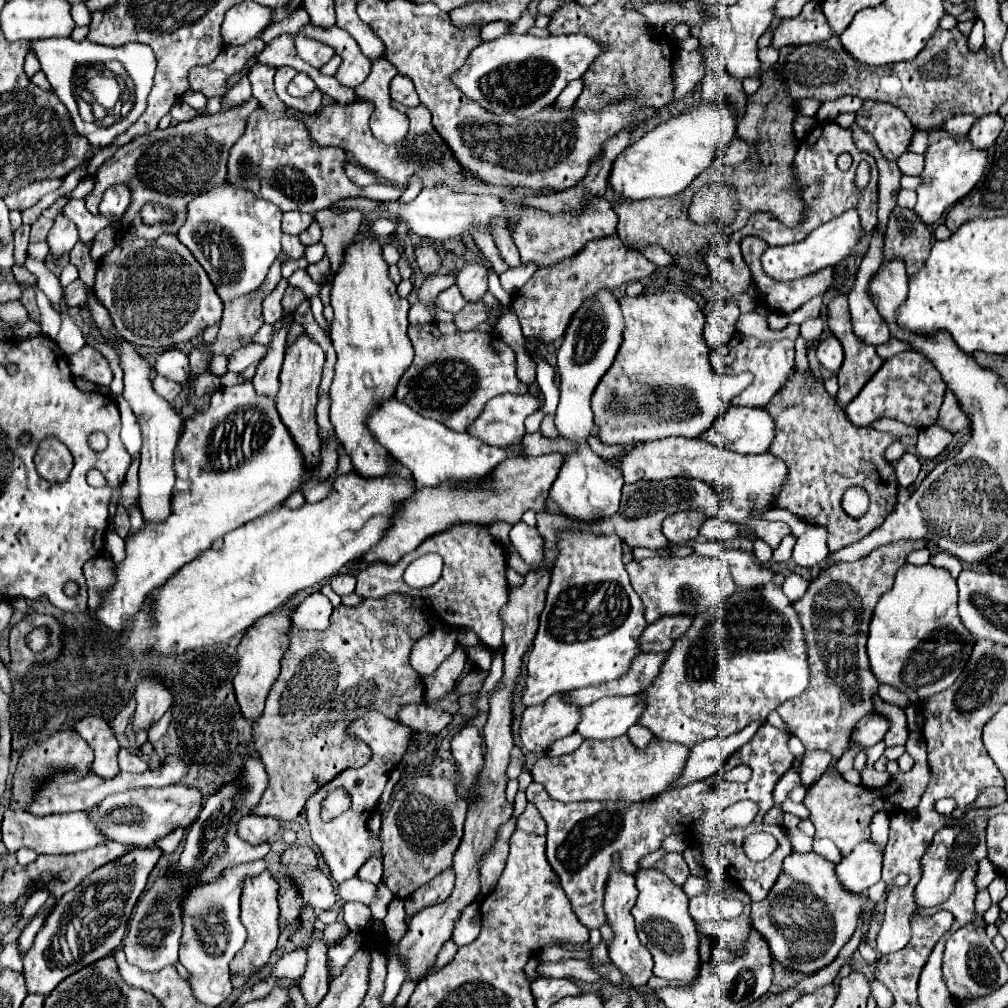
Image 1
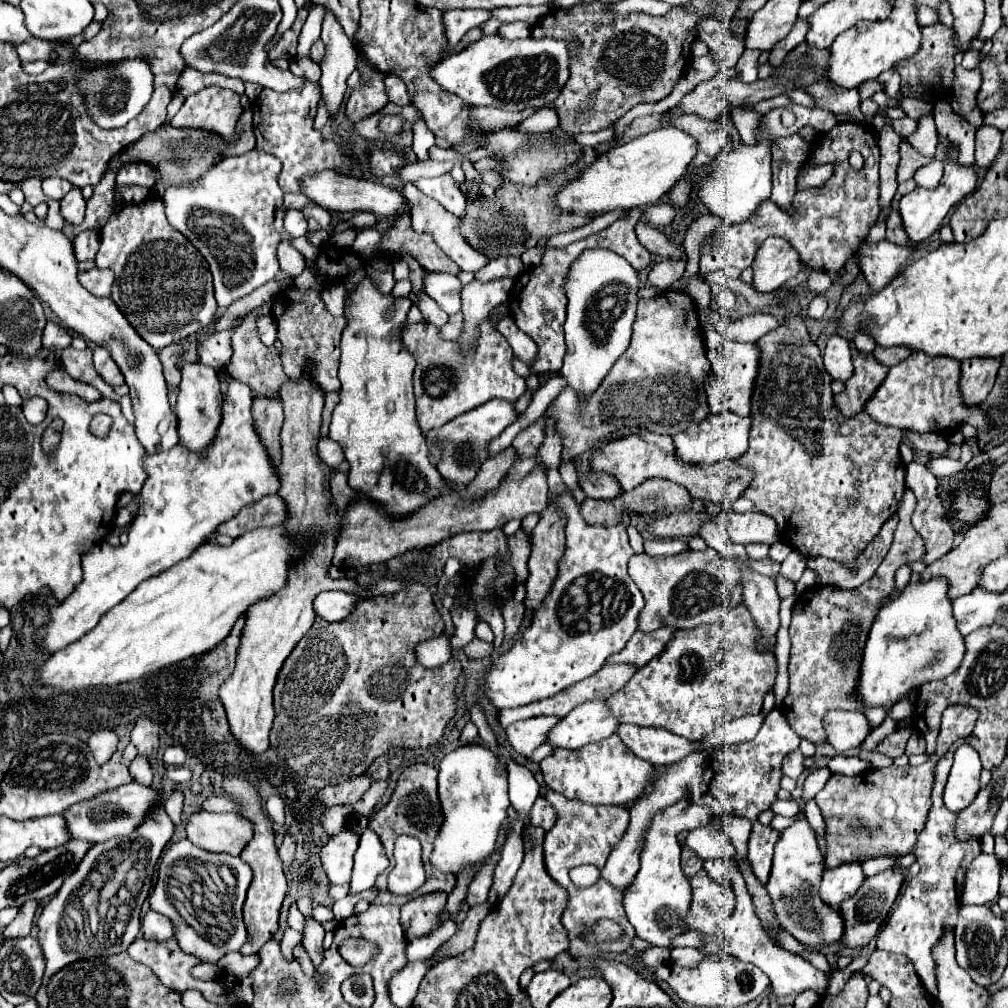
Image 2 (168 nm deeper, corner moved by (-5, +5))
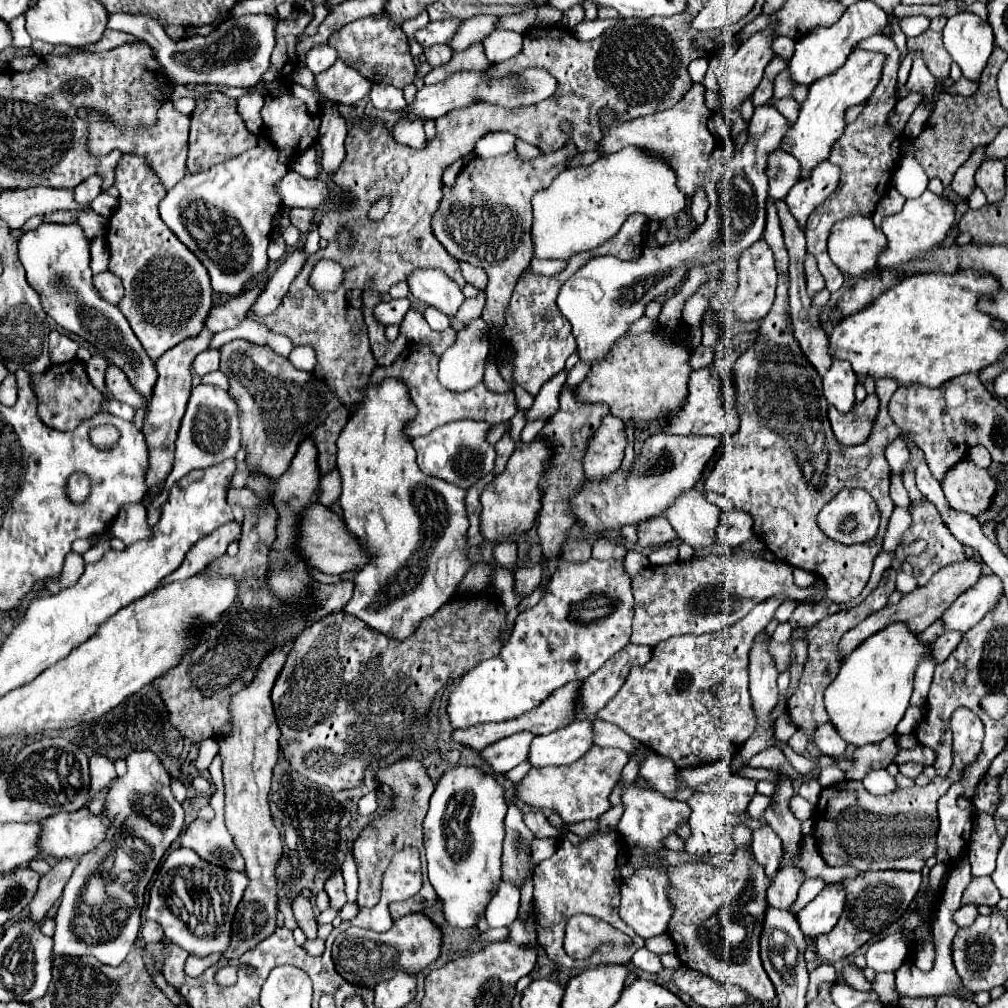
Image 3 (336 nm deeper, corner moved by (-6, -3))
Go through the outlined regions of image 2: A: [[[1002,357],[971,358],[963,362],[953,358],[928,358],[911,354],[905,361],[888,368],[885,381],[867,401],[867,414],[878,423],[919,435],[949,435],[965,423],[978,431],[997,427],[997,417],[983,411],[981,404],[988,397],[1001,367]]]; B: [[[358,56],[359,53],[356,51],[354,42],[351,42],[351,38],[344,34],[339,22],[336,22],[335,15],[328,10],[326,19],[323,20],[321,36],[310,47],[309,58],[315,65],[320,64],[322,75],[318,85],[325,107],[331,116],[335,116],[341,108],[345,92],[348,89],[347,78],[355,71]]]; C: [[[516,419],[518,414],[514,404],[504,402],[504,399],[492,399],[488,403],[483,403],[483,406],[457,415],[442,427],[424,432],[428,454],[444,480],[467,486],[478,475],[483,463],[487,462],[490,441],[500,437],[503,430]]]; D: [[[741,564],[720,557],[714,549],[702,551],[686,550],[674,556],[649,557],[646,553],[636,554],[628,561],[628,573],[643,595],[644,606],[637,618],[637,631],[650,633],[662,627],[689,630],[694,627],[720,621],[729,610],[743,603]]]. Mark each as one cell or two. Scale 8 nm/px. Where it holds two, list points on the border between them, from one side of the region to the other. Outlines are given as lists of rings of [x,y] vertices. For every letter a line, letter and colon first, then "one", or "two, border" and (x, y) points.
A: two, border (961, 362), (959, 385), (963, 401), (967, 404), (980, 404)
B: two, border (320, 38), (325, 50), (320, 63)
C: one
D: one

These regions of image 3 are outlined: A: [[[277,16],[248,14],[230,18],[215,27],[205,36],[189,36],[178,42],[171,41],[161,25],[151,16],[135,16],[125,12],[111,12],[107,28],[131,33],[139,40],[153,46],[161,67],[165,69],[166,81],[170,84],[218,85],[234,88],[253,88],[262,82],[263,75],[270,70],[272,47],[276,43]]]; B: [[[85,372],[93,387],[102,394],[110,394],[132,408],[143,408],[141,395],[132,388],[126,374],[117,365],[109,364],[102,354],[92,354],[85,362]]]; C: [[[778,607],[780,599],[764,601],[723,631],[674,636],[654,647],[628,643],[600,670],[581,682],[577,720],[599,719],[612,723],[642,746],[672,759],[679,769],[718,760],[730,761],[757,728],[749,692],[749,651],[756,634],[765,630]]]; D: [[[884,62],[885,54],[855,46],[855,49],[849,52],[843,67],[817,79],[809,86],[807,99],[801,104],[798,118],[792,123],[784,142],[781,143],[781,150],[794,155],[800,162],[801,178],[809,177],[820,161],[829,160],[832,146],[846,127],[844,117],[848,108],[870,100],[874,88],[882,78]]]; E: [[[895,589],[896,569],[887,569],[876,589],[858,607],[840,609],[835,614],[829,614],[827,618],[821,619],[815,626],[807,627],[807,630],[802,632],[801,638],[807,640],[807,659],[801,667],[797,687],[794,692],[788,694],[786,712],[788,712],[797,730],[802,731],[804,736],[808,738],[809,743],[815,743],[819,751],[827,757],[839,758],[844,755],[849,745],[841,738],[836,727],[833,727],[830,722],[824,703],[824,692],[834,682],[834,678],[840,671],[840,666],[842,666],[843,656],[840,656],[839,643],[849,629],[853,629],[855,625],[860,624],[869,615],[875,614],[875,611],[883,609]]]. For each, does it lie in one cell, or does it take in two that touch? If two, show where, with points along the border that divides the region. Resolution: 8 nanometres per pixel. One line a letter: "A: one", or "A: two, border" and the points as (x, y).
A: one
B: two, border (108, 363), (104, 372), (104, 384), (107, 393)
C: two, border (653, 647), (647, 661), (641, 666), (635, 666), (627, 674), (621, 687), (594, 718)
D: one
E: two, border (829, 722), (823, 722), (815, 729), (812, 736), (814, 742)

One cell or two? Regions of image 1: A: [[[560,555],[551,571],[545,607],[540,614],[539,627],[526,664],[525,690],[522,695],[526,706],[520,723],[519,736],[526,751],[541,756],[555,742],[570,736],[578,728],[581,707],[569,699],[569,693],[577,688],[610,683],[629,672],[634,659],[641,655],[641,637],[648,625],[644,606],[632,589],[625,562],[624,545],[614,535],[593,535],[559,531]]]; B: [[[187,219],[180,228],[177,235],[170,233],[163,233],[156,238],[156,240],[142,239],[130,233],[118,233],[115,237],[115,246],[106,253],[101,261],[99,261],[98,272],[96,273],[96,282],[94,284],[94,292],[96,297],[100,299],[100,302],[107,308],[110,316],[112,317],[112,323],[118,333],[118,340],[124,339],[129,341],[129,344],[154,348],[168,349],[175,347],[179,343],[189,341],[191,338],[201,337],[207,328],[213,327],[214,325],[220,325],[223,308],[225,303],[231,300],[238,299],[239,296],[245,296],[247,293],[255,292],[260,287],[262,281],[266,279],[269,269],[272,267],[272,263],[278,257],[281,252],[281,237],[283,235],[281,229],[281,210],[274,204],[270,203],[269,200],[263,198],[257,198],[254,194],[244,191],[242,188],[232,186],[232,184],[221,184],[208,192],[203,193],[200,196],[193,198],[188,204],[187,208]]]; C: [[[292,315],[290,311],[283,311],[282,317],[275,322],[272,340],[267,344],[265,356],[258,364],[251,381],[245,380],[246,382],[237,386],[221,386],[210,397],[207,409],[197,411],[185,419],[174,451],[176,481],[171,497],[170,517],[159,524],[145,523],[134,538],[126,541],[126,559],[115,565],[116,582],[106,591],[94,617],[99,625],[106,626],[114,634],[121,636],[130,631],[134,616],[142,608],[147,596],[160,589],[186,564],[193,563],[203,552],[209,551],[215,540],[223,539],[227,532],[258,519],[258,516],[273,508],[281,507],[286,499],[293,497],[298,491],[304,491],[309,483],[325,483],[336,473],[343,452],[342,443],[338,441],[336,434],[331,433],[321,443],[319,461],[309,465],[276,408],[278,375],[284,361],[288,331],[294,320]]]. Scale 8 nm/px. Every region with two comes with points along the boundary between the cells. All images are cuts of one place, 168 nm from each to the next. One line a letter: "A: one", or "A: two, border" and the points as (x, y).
A: two, border (567, 694), (565, 692), (554, 693), (540, 703), (526, 707)
B: two, border (177, 235), (177, 239), (205, 271), (216, 293), (224, 303)
C: two, border (251, 380), (253, 387), (258, 392), (267, 394), (274, 399)

